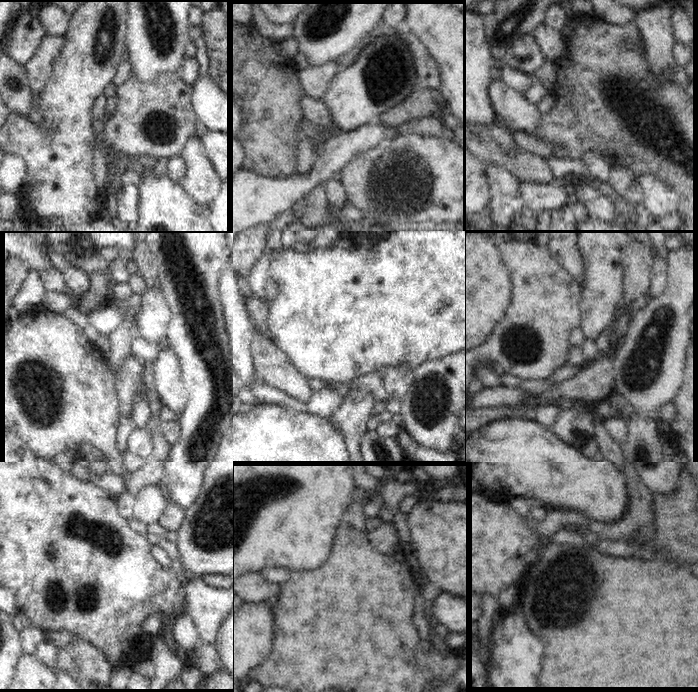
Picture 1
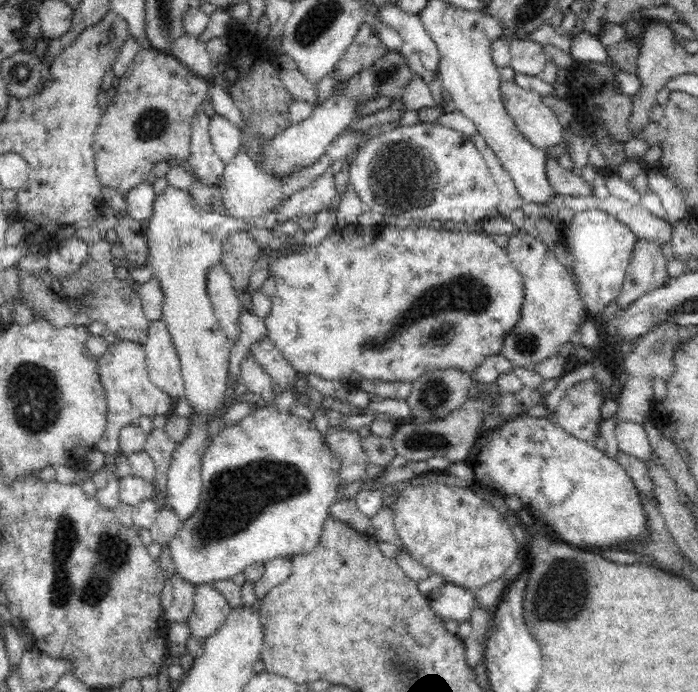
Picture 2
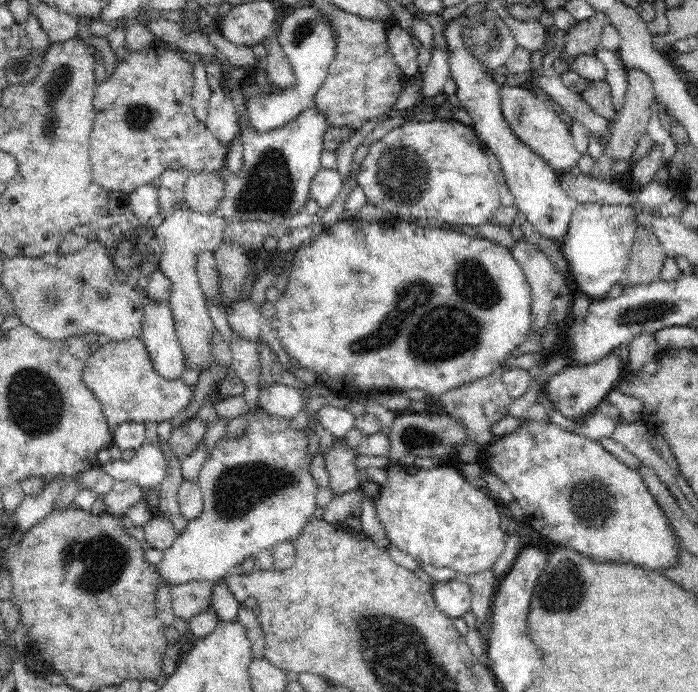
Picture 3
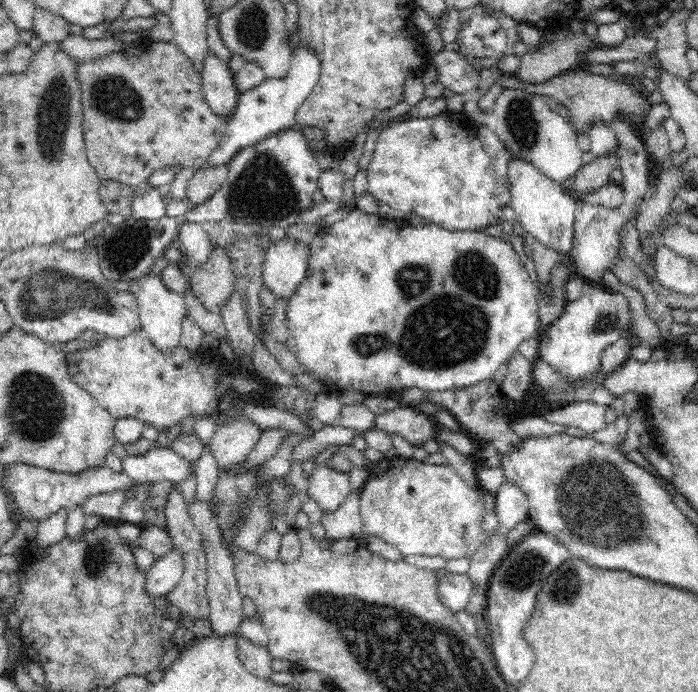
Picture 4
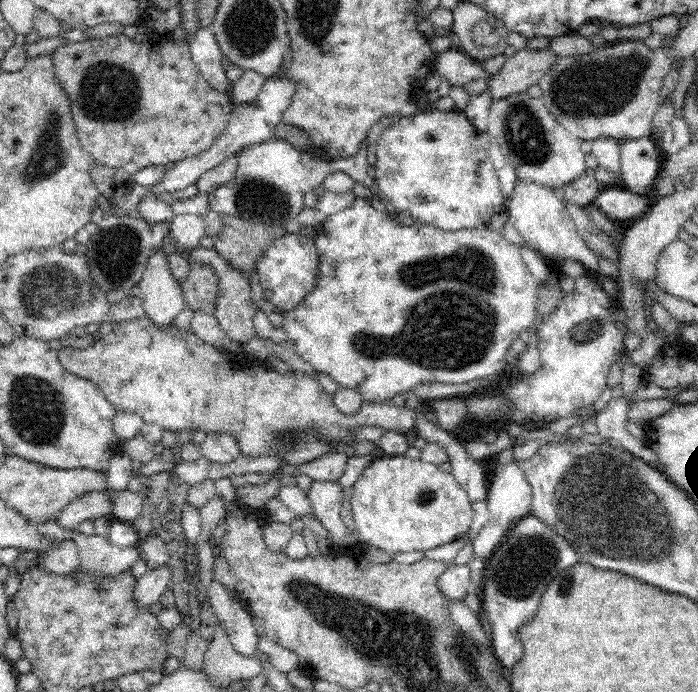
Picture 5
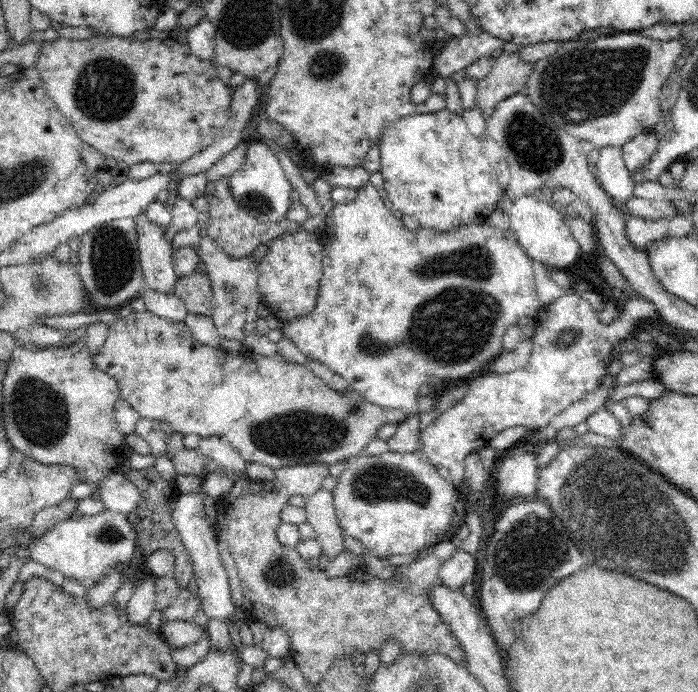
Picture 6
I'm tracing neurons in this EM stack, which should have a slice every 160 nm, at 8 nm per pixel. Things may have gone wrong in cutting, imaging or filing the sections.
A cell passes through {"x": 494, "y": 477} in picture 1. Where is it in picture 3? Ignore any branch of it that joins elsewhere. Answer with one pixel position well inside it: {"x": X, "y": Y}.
{"x": 573, "y": 492}

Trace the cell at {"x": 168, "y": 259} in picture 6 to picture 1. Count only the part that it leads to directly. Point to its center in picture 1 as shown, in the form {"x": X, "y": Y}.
{"x": 170, "y": 388}

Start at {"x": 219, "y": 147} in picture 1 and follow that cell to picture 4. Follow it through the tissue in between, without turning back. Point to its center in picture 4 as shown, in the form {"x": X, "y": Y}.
{"x": 221, "y": 94}

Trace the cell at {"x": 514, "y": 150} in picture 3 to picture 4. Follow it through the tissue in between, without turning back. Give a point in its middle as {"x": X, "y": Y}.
{"x": 544, "y": 208}

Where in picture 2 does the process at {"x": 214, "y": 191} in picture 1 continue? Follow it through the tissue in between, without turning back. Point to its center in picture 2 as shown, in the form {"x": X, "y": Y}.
{"x": 208, "y": 168}

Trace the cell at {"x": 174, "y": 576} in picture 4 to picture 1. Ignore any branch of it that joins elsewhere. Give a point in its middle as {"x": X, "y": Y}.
{"x": 278, "y": 487}

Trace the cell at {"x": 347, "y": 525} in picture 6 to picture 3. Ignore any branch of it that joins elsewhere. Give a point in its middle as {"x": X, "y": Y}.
{"x": 434, "y": 515}

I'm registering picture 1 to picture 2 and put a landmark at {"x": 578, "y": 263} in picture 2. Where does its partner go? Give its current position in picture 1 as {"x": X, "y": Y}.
{"x": 573, "y": 264}

